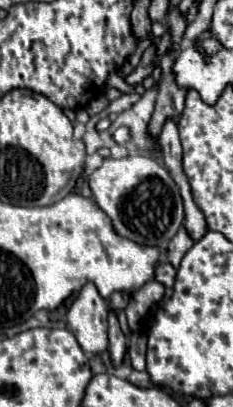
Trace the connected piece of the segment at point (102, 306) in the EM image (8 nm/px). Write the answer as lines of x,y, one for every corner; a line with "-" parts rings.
89,283
81,289
67,313
69,331
79,337
85,353
101,355
107,351
107,301

